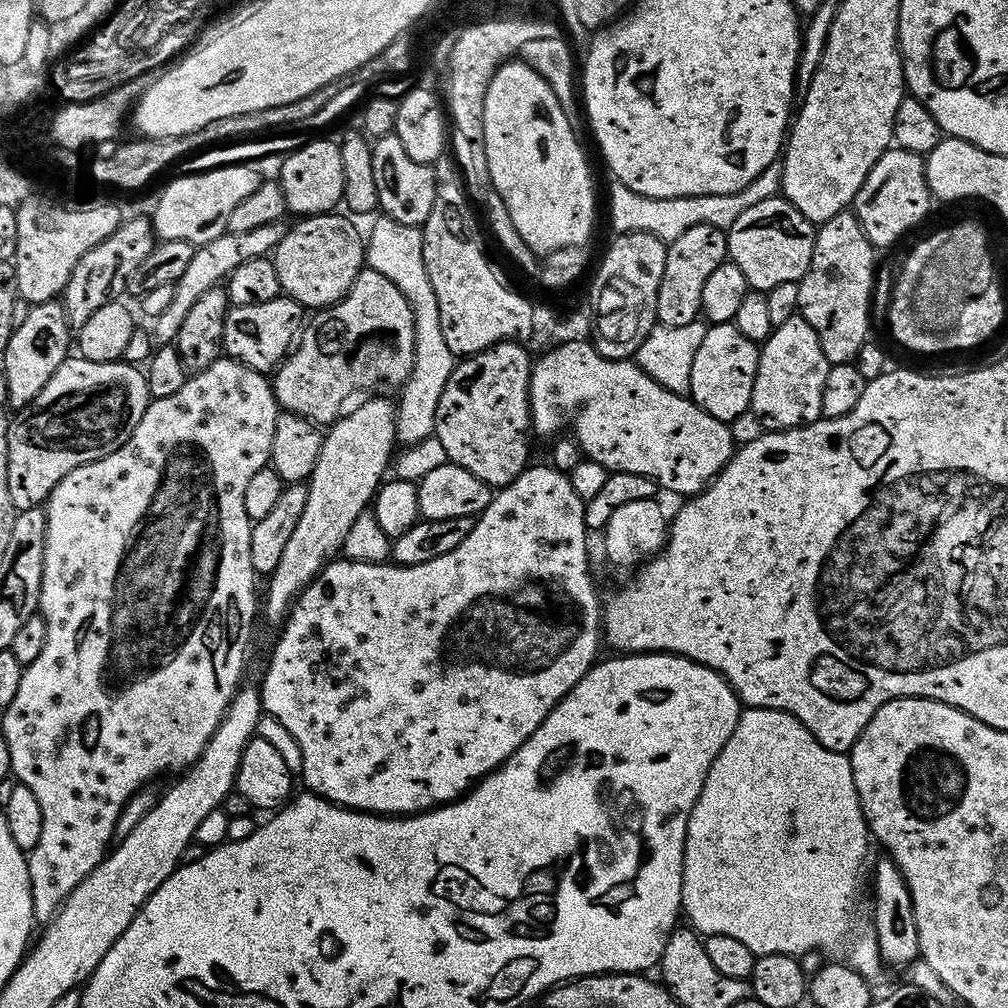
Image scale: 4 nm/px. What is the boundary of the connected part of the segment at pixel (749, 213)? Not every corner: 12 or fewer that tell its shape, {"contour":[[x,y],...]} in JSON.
{"contour":[[783,195],[727,230],[728,260],[766,294],[810,270],[816,228]]}

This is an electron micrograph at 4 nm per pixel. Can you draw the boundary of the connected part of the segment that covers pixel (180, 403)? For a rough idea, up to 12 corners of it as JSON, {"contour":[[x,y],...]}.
{"contour":[[265,373],[152,400],[43,505],[2,712],[47,924],[241,687]]}

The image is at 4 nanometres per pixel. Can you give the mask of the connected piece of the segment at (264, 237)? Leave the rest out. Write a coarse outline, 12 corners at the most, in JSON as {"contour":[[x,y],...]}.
{"contour":[[285,221],[199,245],[154,317],[157,345],[173,343],[190,306],[242,262],[268,256]]}

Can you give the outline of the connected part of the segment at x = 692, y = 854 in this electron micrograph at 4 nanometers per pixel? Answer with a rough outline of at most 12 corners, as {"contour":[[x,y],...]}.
{"contour":[[745,707],[686,826],[683,915],[837,952],[870,833],[851,759]]}

